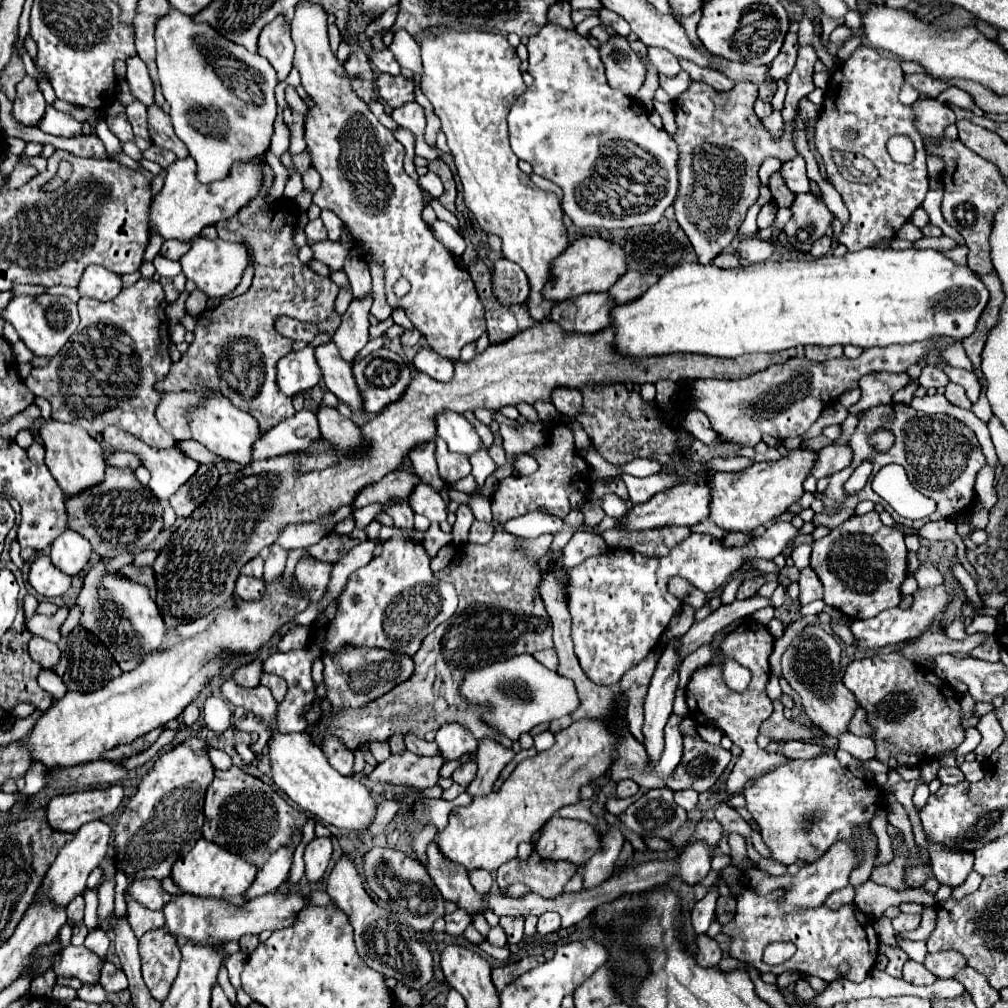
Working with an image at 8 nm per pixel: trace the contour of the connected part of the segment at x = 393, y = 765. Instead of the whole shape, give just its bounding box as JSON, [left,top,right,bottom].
[351,752,443,788]

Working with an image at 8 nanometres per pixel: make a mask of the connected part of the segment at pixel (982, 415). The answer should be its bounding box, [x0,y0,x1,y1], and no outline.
[971,376,991,422]

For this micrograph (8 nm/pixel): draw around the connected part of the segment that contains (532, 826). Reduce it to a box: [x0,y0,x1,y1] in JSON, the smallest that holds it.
[411,722,619,872]

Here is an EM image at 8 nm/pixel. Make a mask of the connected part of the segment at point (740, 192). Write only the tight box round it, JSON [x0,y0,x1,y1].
[673,82,797,264]

